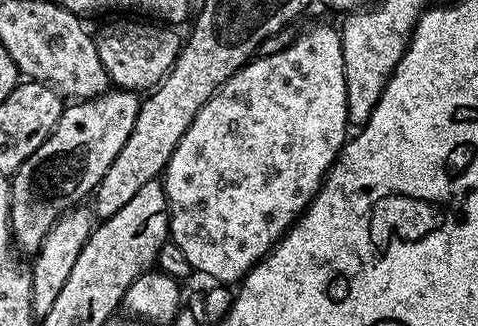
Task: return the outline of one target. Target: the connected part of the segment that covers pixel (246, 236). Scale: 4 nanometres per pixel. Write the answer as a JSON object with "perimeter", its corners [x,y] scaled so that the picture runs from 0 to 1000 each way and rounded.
{"perimeter":[[[672,71],[649,95],[630,95],[615,132],[590,160],[567,172],[531,178],[502,206],[483,239],[464,261],[416,334],[408,371],[391,396],[391,408],[374,433],[366,469],[354,485],[341,528],[341,571],[345,598],[354,610],[354,718],[358,739],[383,770],[391,801],[416,847],[431,844],[462,874],[496,874],[510,856],[533,810],[544,807],[563,779],[590,721],[611,696],[623,660],[663,598],[663,583],[680,555],[680,537],[697,515],[697,500],[713,469],[713,454],[726,436],[734,380],[726,347],[726,261],[722,258],[722,215],[718,212],[718,150],[713,147],[713,101],[703,80],[686,83]]]}

